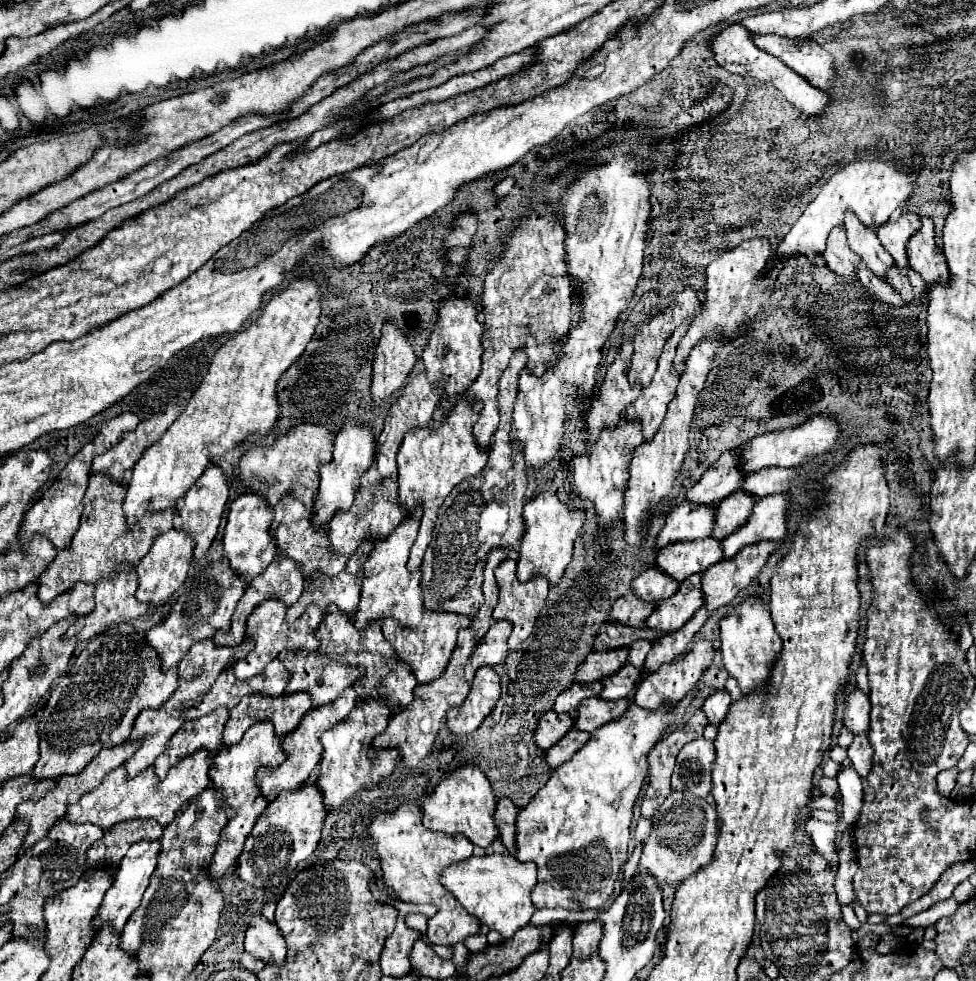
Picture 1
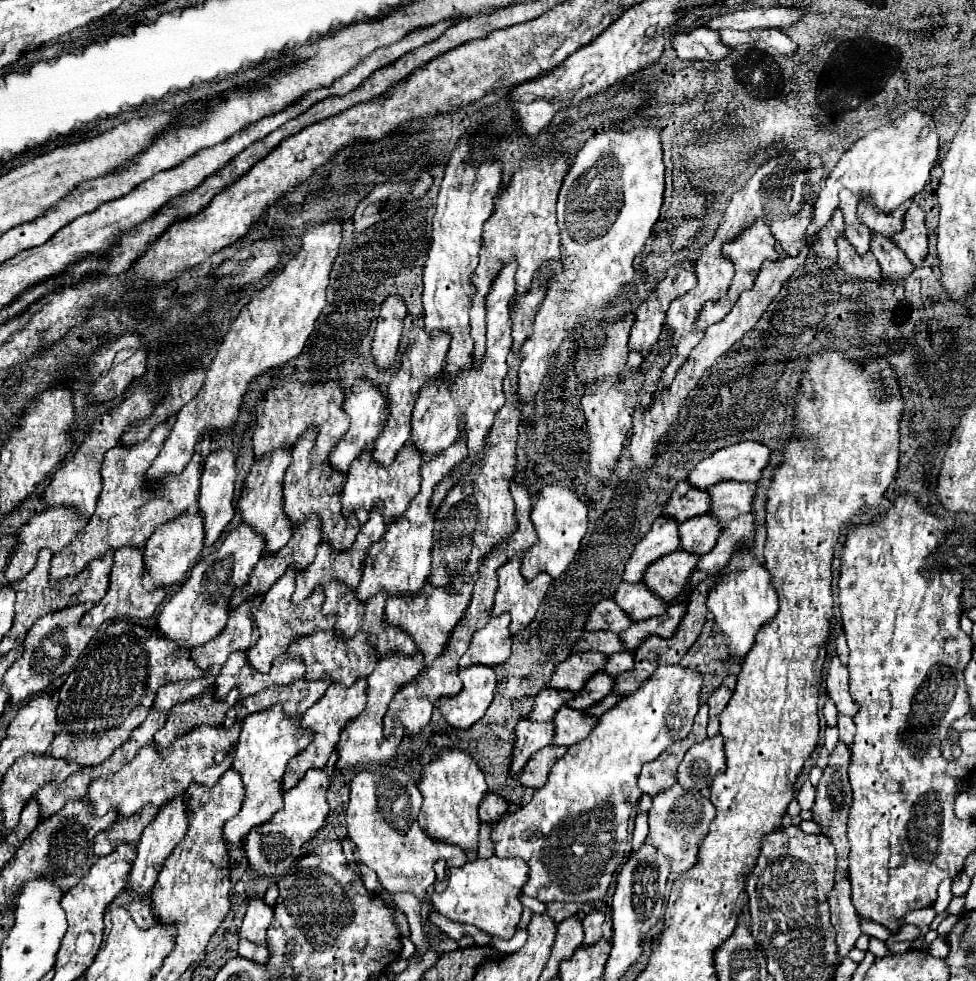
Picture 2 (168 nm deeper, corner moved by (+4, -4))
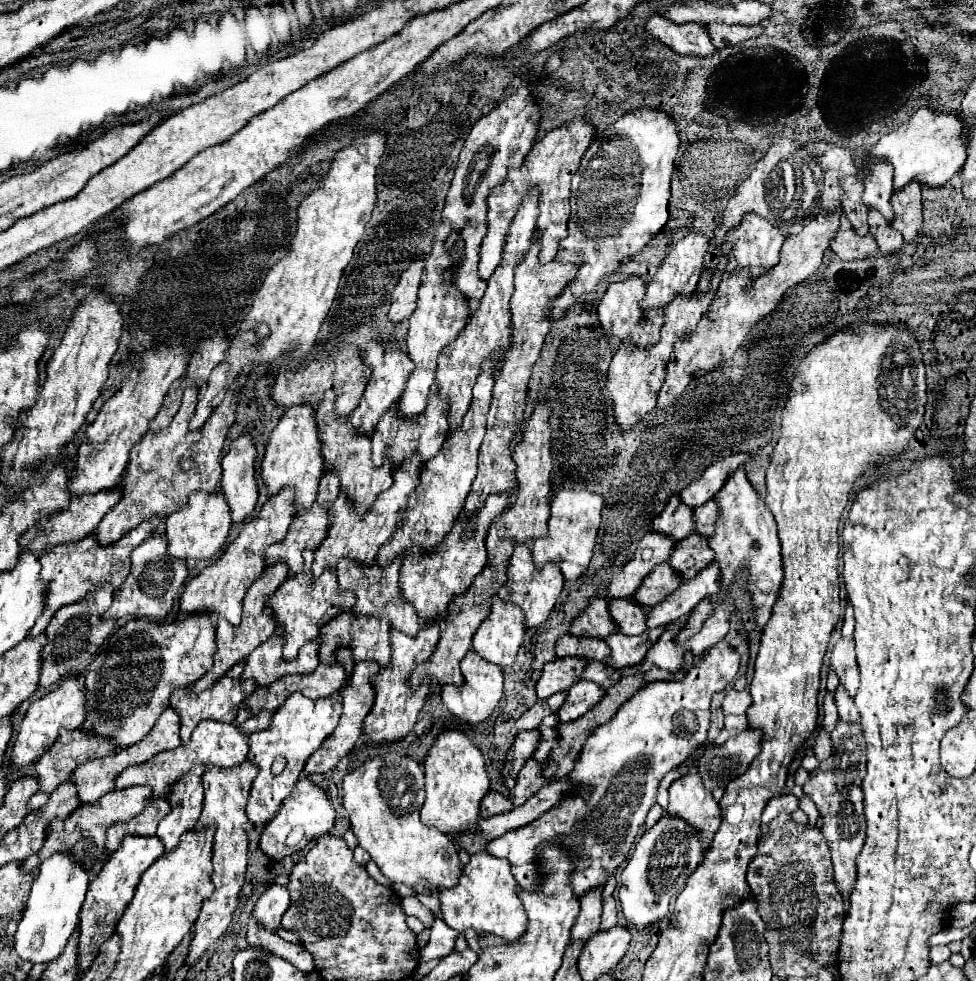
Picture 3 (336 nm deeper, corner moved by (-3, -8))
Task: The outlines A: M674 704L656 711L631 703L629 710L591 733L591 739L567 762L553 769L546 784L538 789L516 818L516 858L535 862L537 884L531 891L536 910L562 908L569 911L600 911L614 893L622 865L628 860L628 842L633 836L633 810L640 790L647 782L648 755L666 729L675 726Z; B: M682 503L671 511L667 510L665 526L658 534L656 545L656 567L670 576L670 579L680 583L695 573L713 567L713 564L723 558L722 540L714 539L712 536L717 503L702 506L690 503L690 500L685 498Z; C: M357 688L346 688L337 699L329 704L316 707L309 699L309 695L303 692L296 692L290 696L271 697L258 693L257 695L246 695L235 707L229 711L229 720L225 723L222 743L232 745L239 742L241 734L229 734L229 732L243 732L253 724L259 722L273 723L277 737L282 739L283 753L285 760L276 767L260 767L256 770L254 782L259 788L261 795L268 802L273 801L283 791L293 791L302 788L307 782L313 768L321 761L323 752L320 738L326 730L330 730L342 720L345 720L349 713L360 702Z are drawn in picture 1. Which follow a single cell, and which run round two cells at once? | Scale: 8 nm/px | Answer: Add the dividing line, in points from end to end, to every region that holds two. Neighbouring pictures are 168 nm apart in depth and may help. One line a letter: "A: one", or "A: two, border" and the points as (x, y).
A: one
B: two, border (711, 536), (685, 541), (672, 541), (658, 550)
C: two, border (315, 706), (309, 709), (294, 729), (282, 739)

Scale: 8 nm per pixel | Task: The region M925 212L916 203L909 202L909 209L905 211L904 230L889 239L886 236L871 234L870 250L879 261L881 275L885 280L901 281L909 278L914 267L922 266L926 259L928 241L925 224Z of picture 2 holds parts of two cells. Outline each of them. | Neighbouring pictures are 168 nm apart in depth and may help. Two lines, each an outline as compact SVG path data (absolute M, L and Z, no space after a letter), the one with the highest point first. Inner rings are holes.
M909 202L909 209L905 211L904 216L904 230L892 237L893 243L901 248L913 267L922 266L928 254L925 217L922 208Z
M872 233L870 250L879 261L881 275L885 280L901 281L911 276L913 264L901 248L893 243L893 239Z

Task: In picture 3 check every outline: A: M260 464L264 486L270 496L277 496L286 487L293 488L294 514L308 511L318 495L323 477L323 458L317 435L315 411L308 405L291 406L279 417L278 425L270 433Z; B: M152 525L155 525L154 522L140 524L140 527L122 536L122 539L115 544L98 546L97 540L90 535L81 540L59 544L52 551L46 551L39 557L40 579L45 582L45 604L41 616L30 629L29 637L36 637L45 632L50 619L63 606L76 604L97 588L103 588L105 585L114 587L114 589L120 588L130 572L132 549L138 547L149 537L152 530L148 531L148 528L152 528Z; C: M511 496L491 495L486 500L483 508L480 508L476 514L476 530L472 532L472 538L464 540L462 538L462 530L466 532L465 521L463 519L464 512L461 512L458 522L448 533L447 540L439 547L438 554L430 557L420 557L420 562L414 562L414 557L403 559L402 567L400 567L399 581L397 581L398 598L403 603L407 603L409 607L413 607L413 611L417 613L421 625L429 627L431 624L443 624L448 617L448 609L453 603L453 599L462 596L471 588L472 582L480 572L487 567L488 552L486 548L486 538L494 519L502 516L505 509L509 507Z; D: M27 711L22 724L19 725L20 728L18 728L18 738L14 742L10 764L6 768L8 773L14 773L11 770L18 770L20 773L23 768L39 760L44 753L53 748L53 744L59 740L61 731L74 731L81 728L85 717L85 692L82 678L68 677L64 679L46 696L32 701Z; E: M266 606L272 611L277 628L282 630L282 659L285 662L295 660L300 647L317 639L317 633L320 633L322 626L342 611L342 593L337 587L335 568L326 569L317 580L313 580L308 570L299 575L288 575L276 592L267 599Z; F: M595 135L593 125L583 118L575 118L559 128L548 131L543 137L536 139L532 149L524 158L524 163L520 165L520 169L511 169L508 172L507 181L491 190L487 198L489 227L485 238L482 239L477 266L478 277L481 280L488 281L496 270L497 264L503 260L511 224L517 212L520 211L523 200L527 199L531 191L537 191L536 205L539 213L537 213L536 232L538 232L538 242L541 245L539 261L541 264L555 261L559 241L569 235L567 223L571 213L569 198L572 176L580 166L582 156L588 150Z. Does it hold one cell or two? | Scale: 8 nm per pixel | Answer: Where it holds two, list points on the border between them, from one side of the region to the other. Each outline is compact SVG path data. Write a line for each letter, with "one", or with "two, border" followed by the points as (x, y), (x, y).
A: one
B: one
C: one
D: one
E: one
F: one

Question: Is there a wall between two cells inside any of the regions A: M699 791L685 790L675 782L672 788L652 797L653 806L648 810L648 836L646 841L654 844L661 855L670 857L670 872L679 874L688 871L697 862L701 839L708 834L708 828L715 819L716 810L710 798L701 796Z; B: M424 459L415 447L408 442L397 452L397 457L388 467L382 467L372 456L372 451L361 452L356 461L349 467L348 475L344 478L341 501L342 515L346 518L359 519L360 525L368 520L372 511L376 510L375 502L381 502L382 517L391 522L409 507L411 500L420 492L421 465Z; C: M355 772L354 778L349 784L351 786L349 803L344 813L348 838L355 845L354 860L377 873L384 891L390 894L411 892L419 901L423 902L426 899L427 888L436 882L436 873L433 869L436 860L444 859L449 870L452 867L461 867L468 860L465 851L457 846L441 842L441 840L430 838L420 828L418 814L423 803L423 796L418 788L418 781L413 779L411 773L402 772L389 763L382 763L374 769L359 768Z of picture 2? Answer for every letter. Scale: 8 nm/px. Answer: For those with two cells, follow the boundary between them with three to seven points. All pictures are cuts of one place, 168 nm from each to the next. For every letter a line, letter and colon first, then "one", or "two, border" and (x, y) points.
A: one
B: one
C: one

